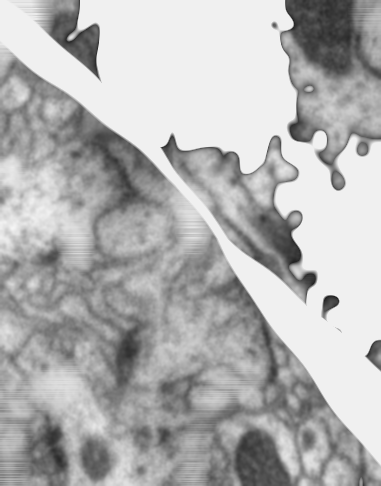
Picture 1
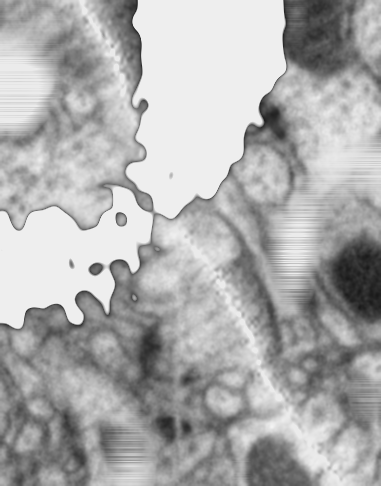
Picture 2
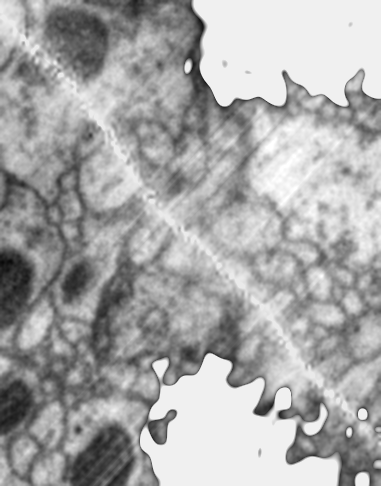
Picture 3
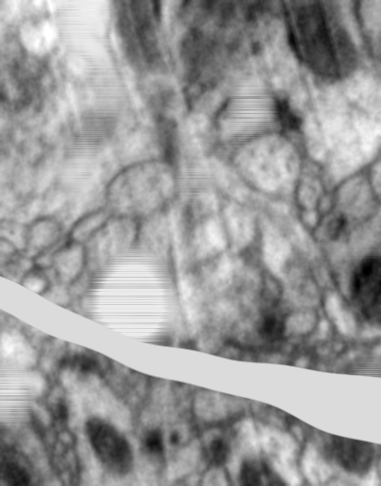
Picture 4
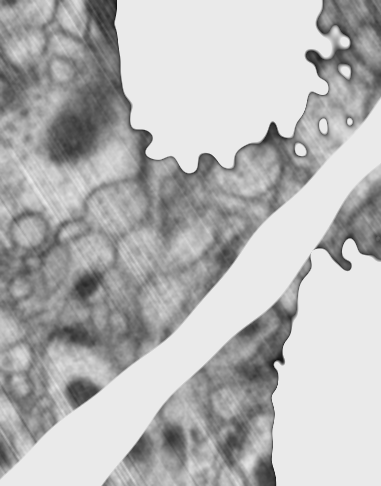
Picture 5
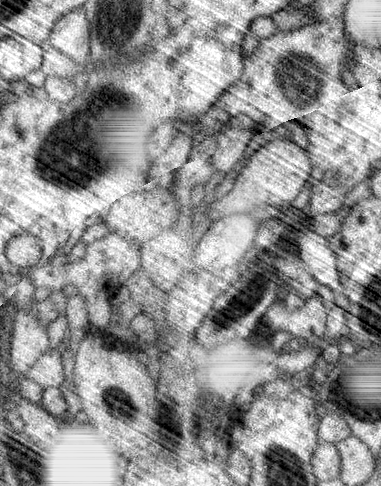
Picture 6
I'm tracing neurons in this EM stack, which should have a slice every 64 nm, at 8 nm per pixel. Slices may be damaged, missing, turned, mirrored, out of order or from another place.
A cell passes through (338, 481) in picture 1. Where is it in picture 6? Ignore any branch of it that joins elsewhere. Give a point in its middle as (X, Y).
(358, 463)

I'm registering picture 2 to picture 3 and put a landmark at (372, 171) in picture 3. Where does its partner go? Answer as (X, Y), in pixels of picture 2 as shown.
(20, 175)

